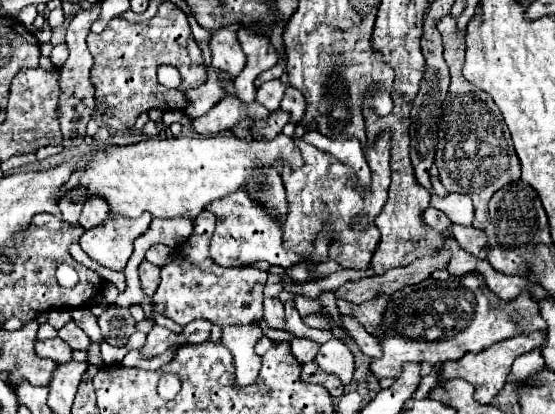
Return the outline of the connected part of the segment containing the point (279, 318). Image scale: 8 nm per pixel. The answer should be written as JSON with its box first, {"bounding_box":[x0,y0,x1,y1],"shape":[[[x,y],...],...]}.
{"bounding_box":[264,297,284,329],"shape":[[[266,297],[264,299],[264,319],[272,329],[282,329],[284,327],[284,305],[276,297]]]}

